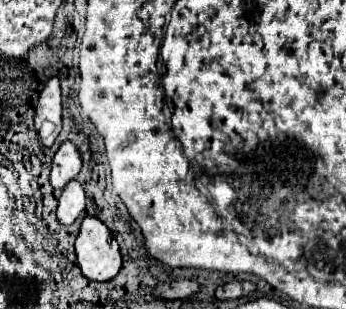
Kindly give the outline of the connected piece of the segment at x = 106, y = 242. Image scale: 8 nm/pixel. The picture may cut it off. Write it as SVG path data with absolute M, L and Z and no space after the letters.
M85 217L75 239L77 263L83 275L91 281L109 281L119 273L121 253L117 241L111 233L95 233L95 229L103 229L105 225L95 217Z

